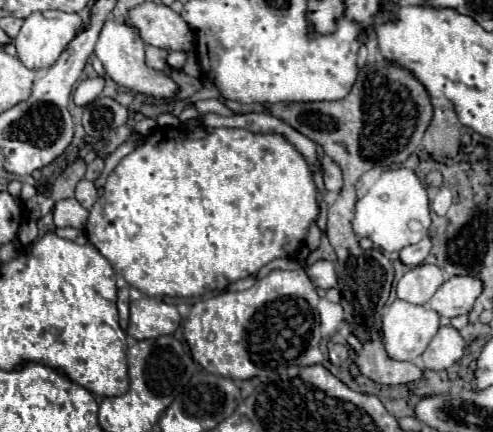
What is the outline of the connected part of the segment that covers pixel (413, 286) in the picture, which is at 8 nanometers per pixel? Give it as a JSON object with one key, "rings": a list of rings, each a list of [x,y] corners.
{"rings":[[[415,266],[407,270],[403,278],[397,282],[397,298],[409,304],[427,304],[443,282],[445,276],[437,266]]]}

